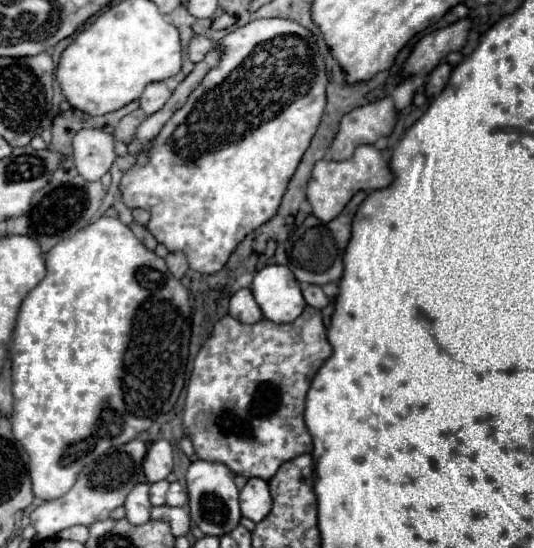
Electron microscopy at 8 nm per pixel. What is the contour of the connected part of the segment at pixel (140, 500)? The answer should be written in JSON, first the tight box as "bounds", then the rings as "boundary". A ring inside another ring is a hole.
{"bounds":[125,483,151,525],"boundary":[[[137,483],[133,491],[125,499],[125,511],[127,511],[127,521],[133,525],[147,523],[151,517],[151,503],[149,503],[149,485],[147,483]]]}

